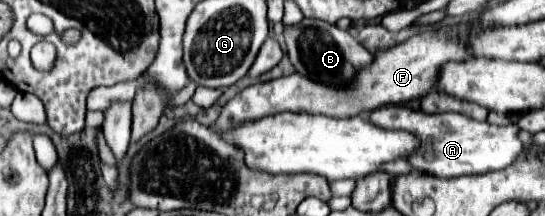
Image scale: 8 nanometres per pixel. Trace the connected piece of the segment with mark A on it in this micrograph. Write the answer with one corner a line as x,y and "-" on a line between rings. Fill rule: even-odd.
383,106
375,112
367,114
367,120
371,124
379,124
379,128
391,128
391,130
405,130
413,136
419,136
423,140
423,152
419,156
411,156
407,160
415,170
437,174
439,178
457,178
467,174
487,174
493,170
507,168
521,152
523,144
517,138
519,128
509,126
491,126
487,122
477,122
473,118
467,118
463,114
423,114
415,112
411,108
403,106
-
431,150
431,160
429,160

